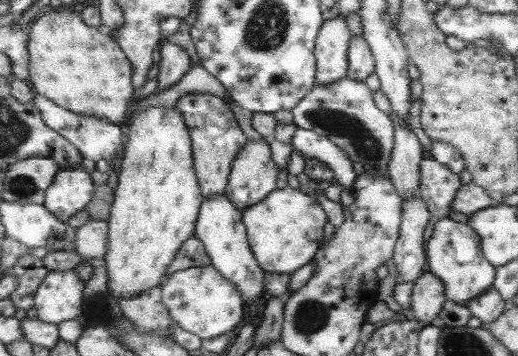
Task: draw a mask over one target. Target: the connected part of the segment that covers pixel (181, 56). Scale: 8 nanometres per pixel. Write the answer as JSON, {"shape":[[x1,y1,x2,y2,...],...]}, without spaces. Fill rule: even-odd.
{"shape":[[165,43,161,49,162,61,160,62,160,73,158,74,157,93,169,91,173,85,181,82,183,77,192,69,191,54,175,43]]}

